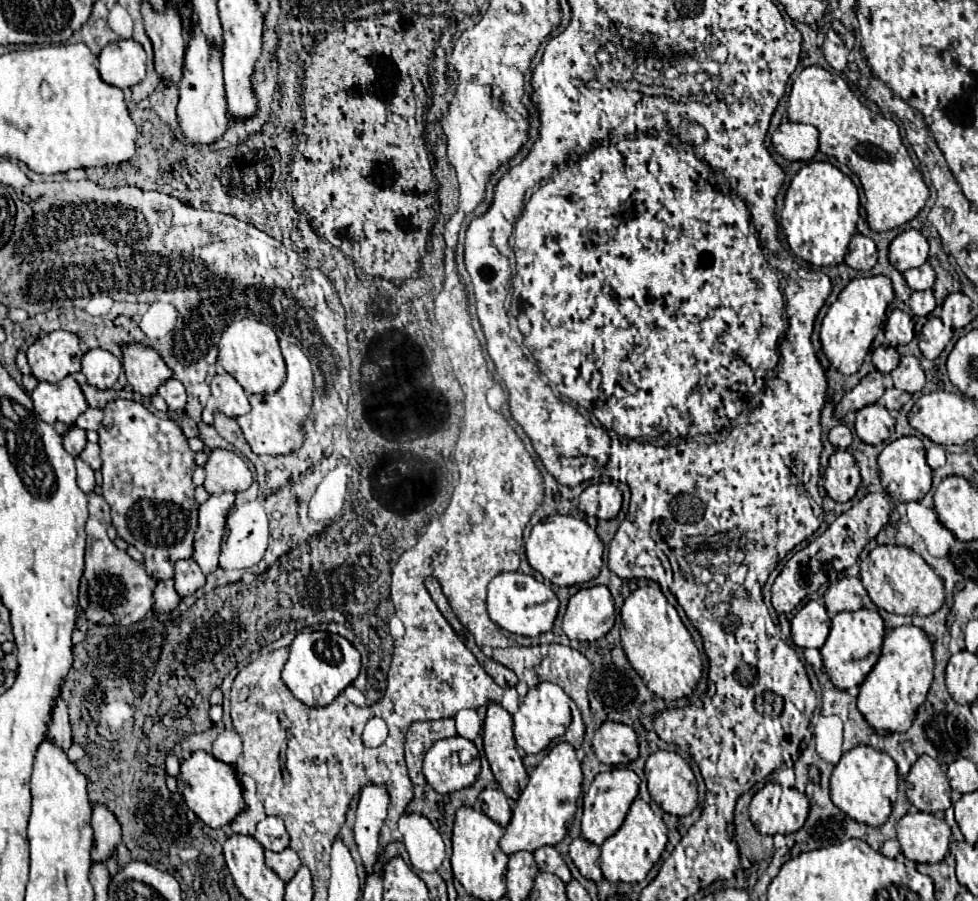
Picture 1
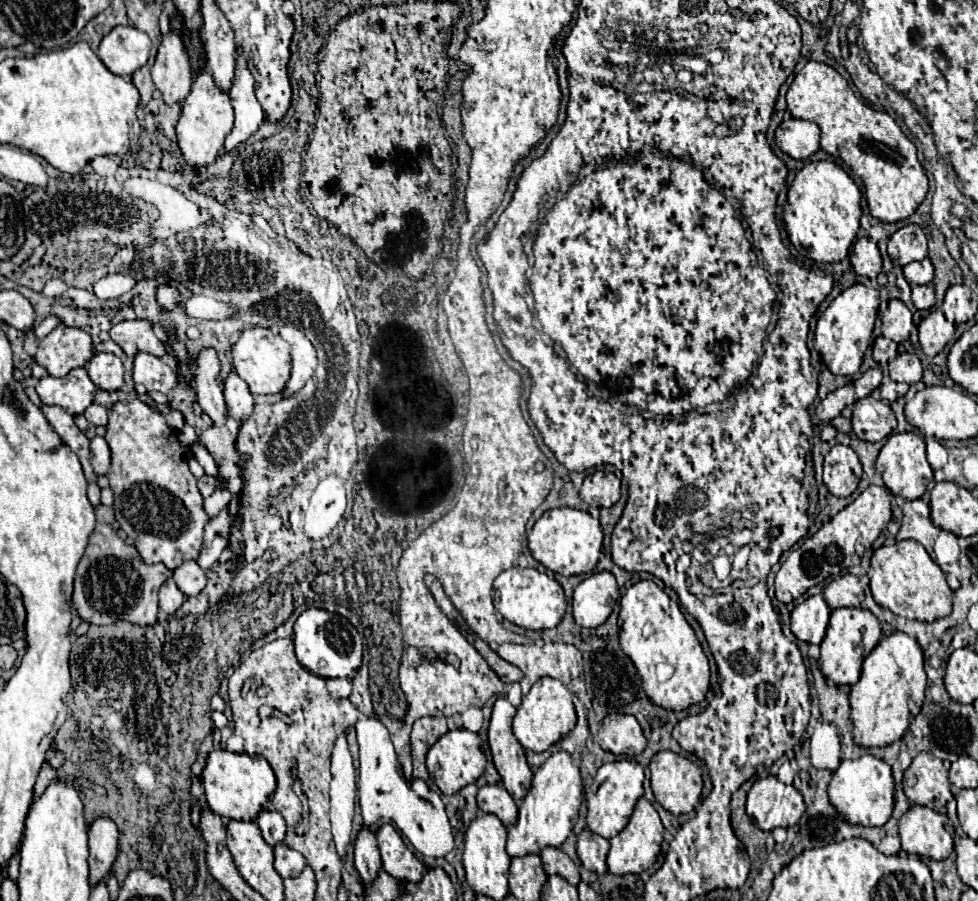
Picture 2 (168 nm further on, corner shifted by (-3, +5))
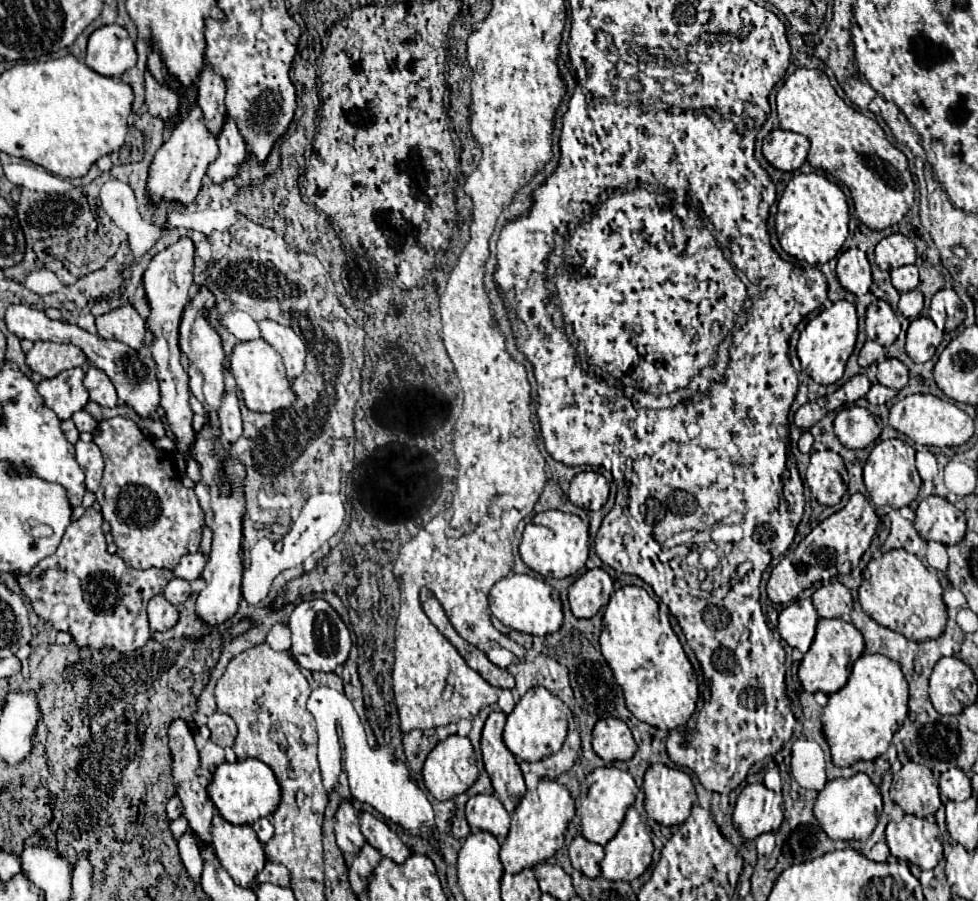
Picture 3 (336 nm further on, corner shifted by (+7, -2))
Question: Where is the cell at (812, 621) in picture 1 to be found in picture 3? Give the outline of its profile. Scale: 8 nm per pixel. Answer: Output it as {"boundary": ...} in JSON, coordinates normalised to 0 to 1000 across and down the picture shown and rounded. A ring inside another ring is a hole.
{"boundary":[[[817,665],[811,671],[805,671],[797,680],[794,698],[797,698],[799,709],[803,709],[809,718],[817,720],[819,725],[825,725],[833,707],[835,689],[837,689],[837,683],[829,665]]]}

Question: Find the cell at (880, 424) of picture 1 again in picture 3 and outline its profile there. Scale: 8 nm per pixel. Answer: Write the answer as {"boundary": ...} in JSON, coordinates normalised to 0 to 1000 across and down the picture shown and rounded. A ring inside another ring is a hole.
{"boundary":[[[864,452],[852,467],[852,481],[866,498],[884,498],[901,483],[901,469],[882,452]]]}

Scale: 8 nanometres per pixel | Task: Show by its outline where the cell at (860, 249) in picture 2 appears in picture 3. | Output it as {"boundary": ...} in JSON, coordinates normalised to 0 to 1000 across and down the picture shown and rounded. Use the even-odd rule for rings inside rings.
{"boundary":[[[870,274],[858,283],[854,303],[862,321],[870,323],[876,330],[884,327],[891,319],[891,294],[884,281],[876,274]]]}

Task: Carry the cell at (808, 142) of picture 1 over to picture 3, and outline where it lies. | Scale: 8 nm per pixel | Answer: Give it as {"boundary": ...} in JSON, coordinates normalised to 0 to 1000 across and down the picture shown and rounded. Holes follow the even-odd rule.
{"boundary":[[[792,143],[780,154],[780,174],[799,190],[817,188],[827,170],[827,156],[811,145]]]}

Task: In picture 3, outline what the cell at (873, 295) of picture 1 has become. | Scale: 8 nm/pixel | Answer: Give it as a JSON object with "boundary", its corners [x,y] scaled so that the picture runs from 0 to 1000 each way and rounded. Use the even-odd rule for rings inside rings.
{"boundary":[[[856,334],[823,361],[815,378],[815,396],[819,401],[819,407],[831,423],[839,427],[850,427],[862,418],[862,410],[864,410],[868,394],[874,387],[874,378],[876,378],[874,339],[868,334]]]}

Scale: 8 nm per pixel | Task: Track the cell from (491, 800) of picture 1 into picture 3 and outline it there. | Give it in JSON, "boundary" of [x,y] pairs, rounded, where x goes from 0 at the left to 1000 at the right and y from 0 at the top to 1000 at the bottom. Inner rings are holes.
{"boundary":[[[484,882],[478,889],[478,911],[484,920],[506,927],[510,936],[520,925],[520,902],[506,882]]]}

